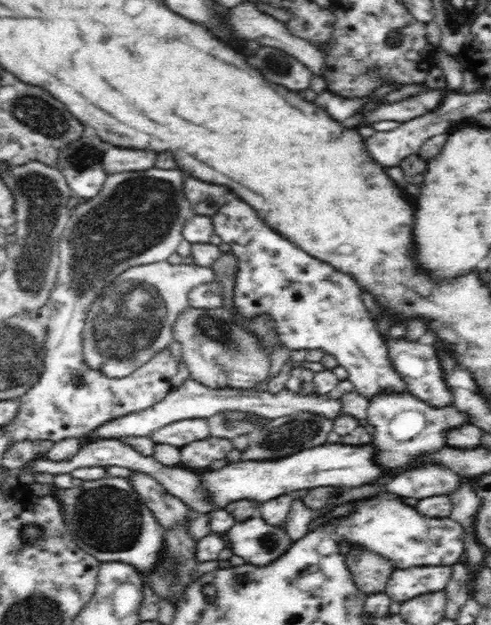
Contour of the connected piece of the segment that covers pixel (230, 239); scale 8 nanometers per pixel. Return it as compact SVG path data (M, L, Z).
M234 199L232 203L222 204L222 207L212 216L212 226L214 226L214 232L224 243L231 245L231 253L236 255L239 262L239 272L236 274L236 282L233 289L233 311L237 312L240 315L243 315L246 318L256 317L256 315L270 315L277 324L277 332L279 333L279 338L281 343L289 347L291 350L295 349L321 349L323 352L330 353L338 360L338 366L344 367L348 371L348 379L354 384L354 389L358 391L360 395L366 396L368 399L373 398L375 395L384 394L386 392L406 392L406 381L398 375L392 366L392 362L389 359L388 346L386 341L383 339L380 331L376 328L376 323L374 323L372 316L368 309L364 306L364 301L360 296L361 287L357 284L357 281L349 274L344 271L338 271L334 269L332 265L318 259L306 253L302 248L290 243L288 239L278 235L276 231L272 231L268 225L264 225L264 221L256 215L256 211L240 201L240 199Z

